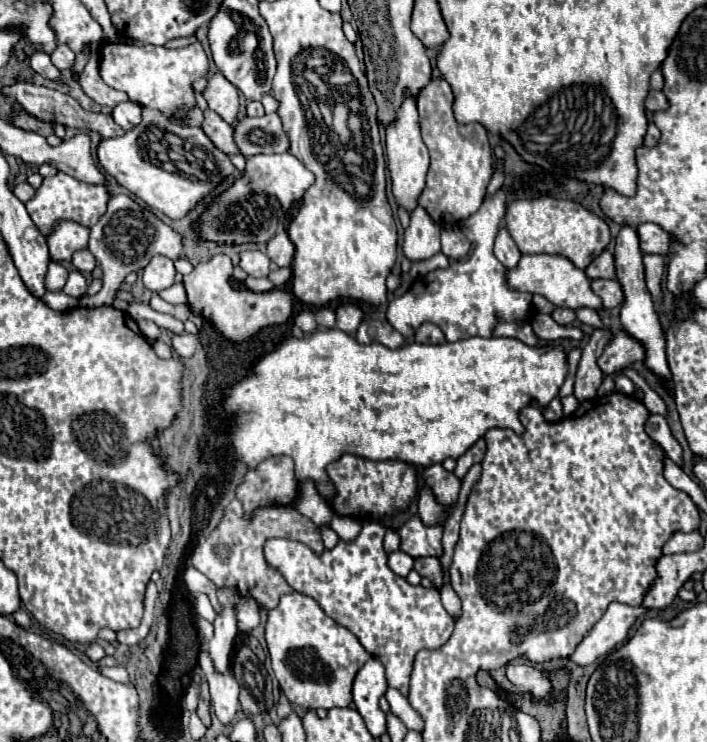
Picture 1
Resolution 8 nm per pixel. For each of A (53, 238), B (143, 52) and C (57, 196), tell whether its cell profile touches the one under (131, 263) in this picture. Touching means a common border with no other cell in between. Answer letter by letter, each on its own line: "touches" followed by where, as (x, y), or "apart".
A: touches (88, 237)
B: apart
C: touches (103, 214)

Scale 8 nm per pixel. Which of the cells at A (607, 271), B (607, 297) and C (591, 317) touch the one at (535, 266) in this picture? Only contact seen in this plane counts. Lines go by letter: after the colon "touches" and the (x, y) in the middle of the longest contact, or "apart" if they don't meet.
A: touches (586, 275)
B: touches (596, 294)
C: touches (588, 306)

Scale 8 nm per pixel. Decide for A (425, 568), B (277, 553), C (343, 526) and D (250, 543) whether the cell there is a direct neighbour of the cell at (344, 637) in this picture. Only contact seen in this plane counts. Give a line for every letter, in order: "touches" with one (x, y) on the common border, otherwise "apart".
A: apart
B: touches (335, 621)
C: apart
D: touches (279, 600)

